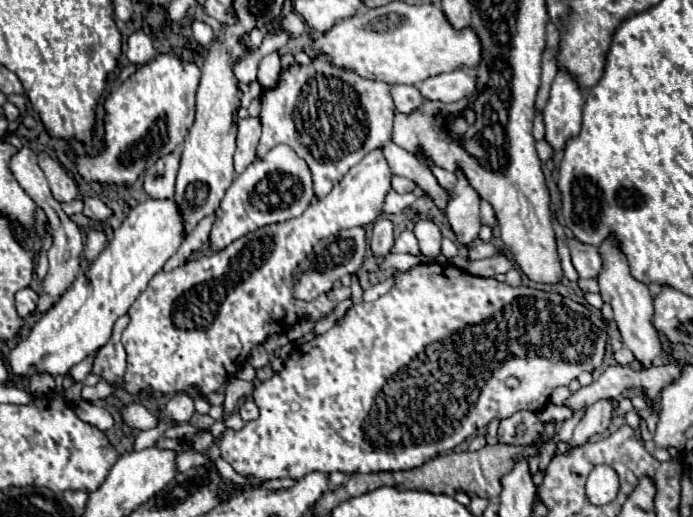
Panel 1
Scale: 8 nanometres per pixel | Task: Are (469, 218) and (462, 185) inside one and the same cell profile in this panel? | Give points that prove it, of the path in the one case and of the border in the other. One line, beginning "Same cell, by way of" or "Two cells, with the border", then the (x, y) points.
Same cell, by way of (460, 202)

